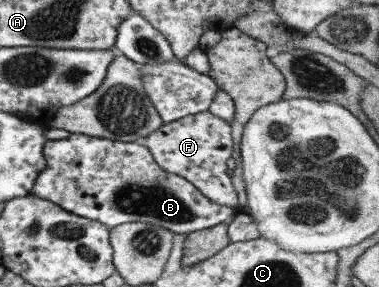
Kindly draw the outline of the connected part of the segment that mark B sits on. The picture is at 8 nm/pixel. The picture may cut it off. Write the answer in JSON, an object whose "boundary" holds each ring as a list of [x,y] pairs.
{"boundary":[[[71,134],[65,139],[46,140],[42,144],[46,166],[38,172],[29,194],[42,197],[60,208],[84,219],[95,220],[108,228],[130,221],[158,225],[176,234],[188,234],[210,228],[234,216],[232,207],[220,206],[206,198],[182,176],[162,170],[146,146],[108,138]]]}

